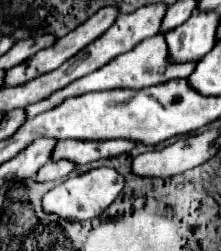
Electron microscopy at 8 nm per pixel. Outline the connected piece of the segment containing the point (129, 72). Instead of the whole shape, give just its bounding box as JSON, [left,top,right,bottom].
[28,35,196,119]

